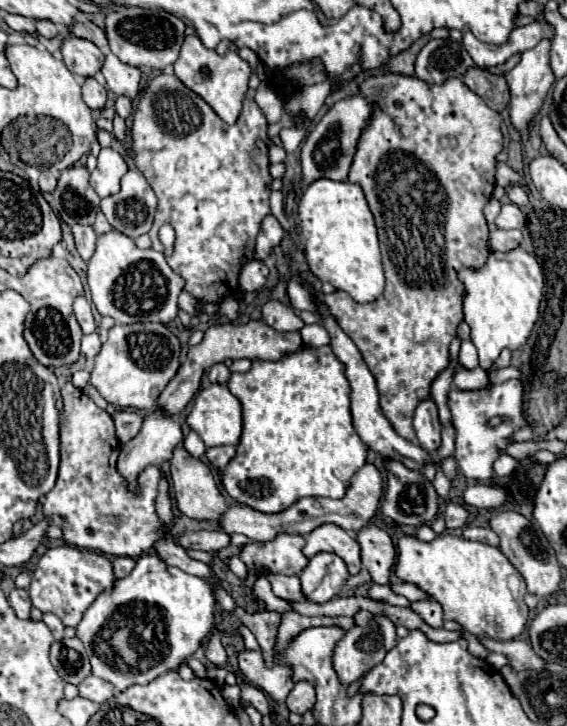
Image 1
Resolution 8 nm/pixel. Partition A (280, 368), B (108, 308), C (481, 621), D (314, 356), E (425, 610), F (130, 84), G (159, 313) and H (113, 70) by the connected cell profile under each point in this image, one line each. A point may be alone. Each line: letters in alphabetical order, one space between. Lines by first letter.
A D
B G
C
E
F H

